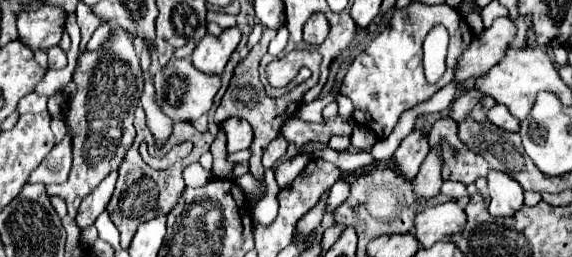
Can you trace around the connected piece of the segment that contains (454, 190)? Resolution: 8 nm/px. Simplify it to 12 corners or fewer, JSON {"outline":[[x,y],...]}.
{"outline":[[443,181],[441,193],[453,199],[467,197],[459,181]]}

